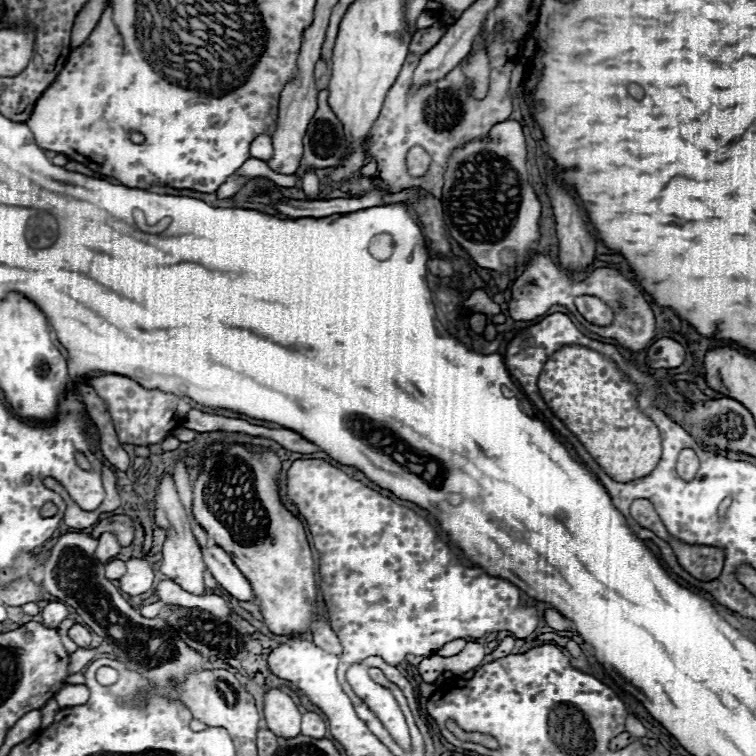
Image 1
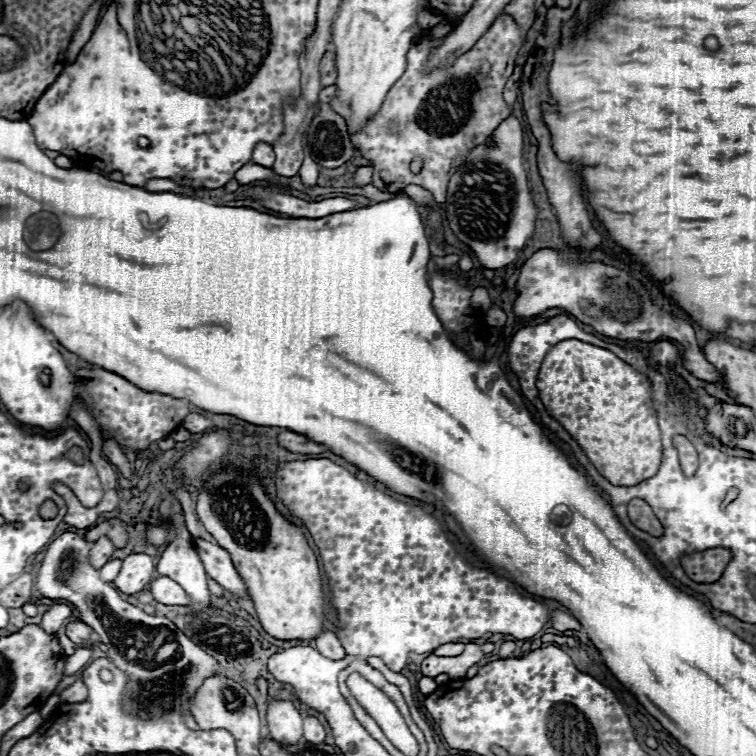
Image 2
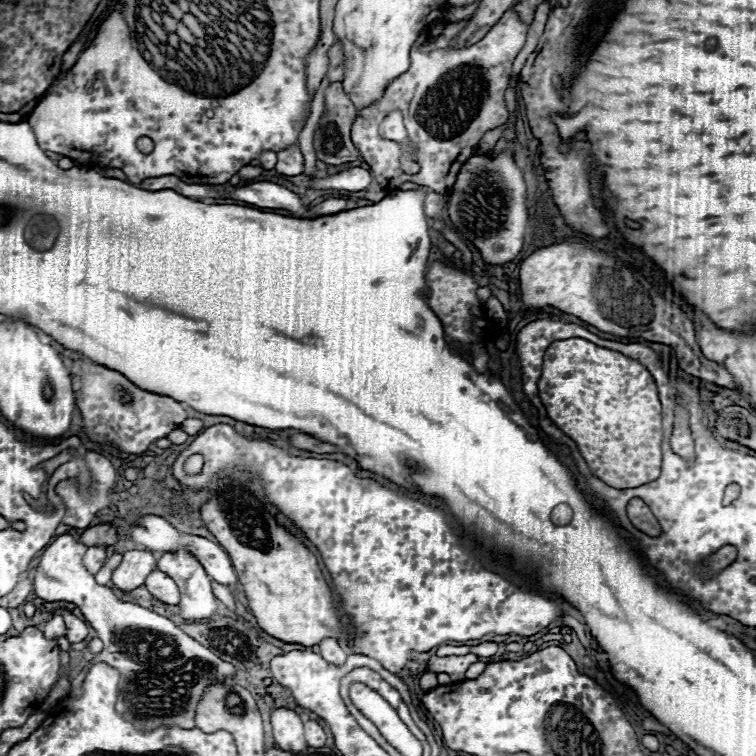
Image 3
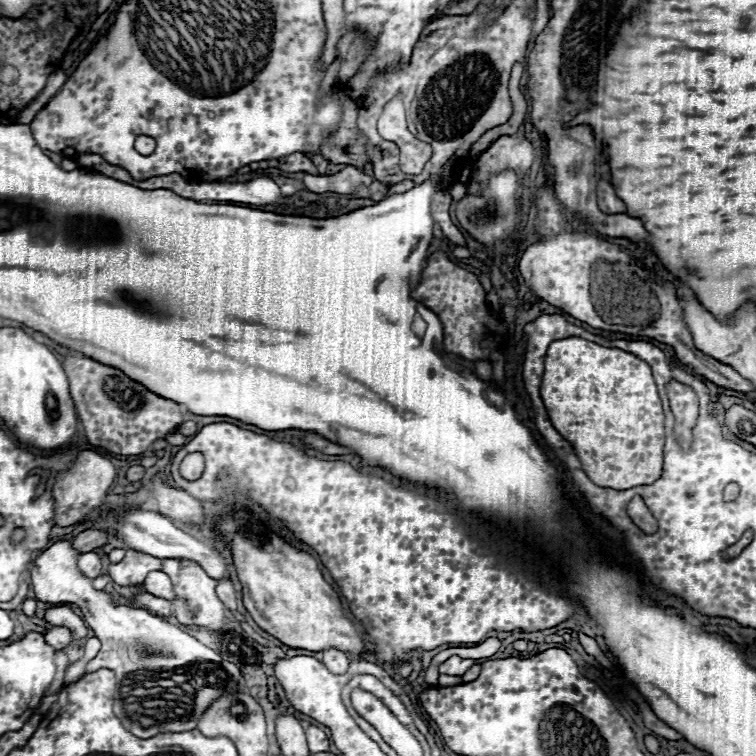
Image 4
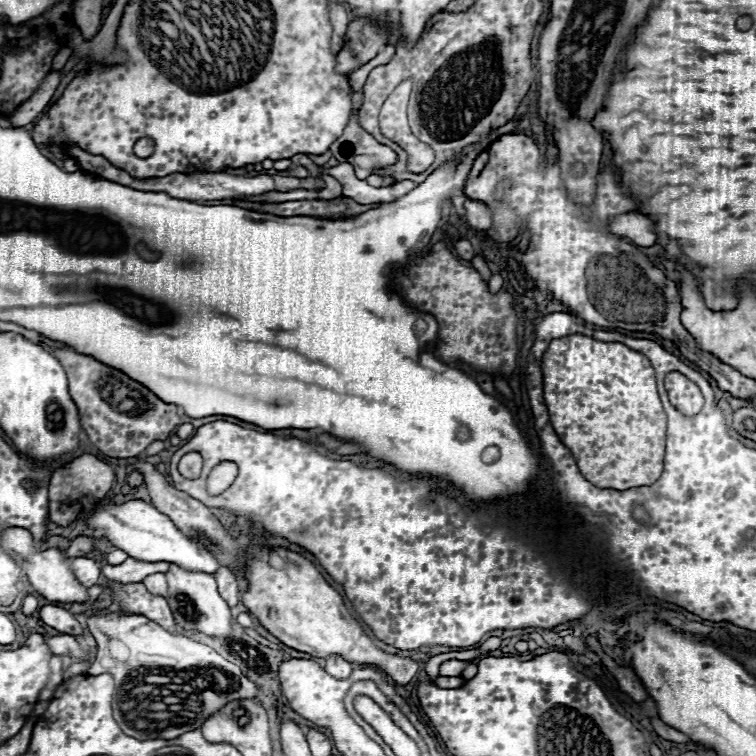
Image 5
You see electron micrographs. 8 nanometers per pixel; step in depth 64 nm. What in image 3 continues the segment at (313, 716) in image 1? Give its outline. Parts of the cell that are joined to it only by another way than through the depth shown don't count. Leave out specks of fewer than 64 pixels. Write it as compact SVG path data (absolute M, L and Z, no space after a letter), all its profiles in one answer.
M308 720L304 726L306 726L308 746L324 746L326 744L326 734L324 734L322 726L316 720Z

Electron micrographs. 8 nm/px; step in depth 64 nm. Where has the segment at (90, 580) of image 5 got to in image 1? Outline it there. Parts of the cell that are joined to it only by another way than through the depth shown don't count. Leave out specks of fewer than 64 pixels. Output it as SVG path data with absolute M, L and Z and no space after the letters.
M104 532L100 538L98 538L98 548L96 548L96 558L100 558L100 562L106 562L110 558L114 558L118 552L120 552L120 544L118 544L118 538L116 534L112 532Z

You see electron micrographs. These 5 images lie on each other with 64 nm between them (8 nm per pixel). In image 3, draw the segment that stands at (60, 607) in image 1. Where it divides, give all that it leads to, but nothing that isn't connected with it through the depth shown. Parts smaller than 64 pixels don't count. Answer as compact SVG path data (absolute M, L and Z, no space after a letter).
M52 614L44 624L42 624L42 632L46 638L58 640L60 636L66 634L66 626L64 626L64 616L62 614Z

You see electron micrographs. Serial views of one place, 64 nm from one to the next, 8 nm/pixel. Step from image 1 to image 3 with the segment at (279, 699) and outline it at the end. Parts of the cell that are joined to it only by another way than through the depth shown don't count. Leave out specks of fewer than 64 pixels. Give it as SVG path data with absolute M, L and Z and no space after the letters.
M290 708L272 710L270 724L272 724L274 740L282 750L288 750L292 754L304 750L304 746L306 746L304 728L302 728L300 716L294 710L290 710Z

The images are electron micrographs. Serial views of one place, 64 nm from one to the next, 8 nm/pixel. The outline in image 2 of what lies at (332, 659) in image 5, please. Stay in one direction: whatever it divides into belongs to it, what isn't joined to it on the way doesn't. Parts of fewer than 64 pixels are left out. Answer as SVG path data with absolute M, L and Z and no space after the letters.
M322 630L322 632L316 636L316 648L318 648L324 656L328 656L328 658L340 660L340 658L346 656L340 640L336 638L336 634L334 634L332 630Z

